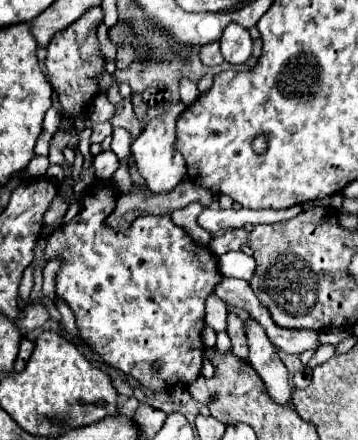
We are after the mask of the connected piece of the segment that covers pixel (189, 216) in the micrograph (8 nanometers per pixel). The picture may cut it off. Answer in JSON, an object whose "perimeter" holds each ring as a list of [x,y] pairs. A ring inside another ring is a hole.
{"perimeter":[[[191,203],[189,206],[185,206],[185,208],[173,210],[173,214],[169,214],[169,216],[171,216],[171,220],[173,220],[177,226],[181,226],[187,234],[191,234],[195,242],[199,242],[199,244],[209,244],[211,234],[205,234],[205,232],[197,226],[199,209],[203,209],[201,204]]]}

